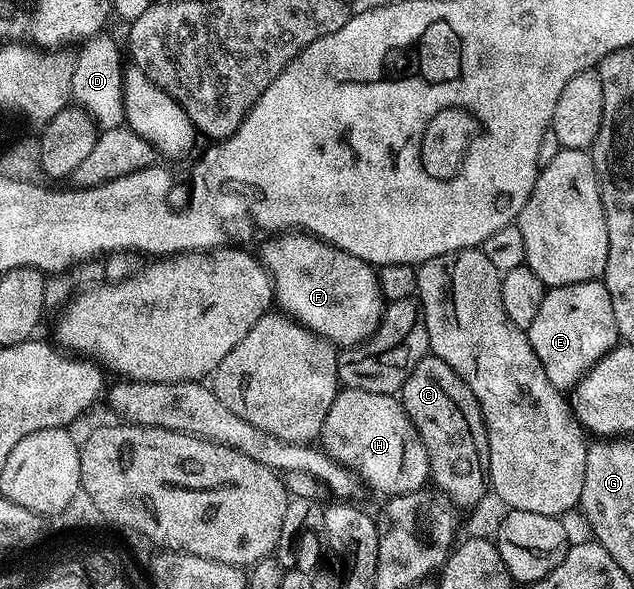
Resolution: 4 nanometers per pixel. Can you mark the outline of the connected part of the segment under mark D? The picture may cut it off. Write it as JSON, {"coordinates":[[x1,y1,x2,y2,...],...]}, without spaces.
{"coordinates":[[100,32,86,39,75,54,75,67,71,81,71,97,80,107,89,111,100,131,124,125,123,71,125,54,121,46,111,39,110,33]]}

